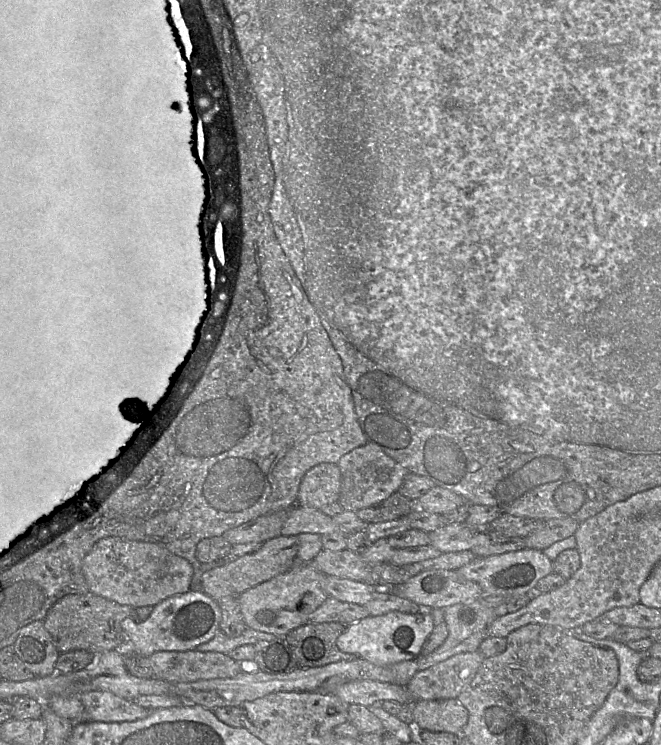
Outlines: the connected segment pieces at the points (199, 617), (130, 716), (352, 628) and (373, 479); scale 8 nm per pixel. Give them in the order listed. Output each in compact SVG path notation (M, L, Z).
M201 589L168 597L155 605L151 614L143 621L131 617L121 622L125 641L115 650L122 656L135 653L149 657L158 651L188 651L211 640L220 628L221 609L216 600Z
M107 691L79 695L85 707L85 722L132 722L146 718L151 711Z
M421 607L415 614L391 611L379 616L370 615L348 624L336 644L342 652L355 654L380 666L412 660L421 654L422 646L435 626L430 609Z
M370 441L343 455L337 465L341 472L341 490L338 501L345 511L353 512L377 505L387 499L398 491L405 477L410 473L386 455L377 444Z

